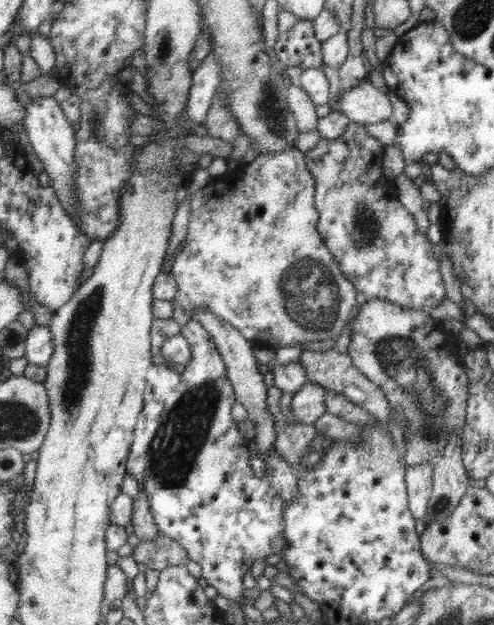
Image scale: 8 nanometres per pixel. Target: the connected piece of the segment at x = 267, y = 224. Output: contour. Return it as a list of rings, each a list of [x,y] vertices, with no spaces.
[[[292,146],[282,152],[273,154],[258,155],[248,164],[238,164],[234,170],[227,170],[222,177],[216,181],[210,180],[204,188],[198,189],[190,195],[190,221],[188,233],[184,241],[185,245],[180,250],[173,262],[172,273],[178,284],[178,295],[176,304],[182,308],[184,313],[194,312],[194,310],[208,310],[212,316],[224,320],[237,330],[246,341],[258,340],[264,342],[272,348],[287,348],[292,346],[304,346],[305,342],[322,342],[326,340],[336,340],[342,327],[350,314],[350,309],[356,300],[356,290],[350,282],[342,277],[338,266],[324,246],[321,236],[318,234],[316,223],[318,220],[317,210],[314,208],[313,201],[314,183],[313,176],[308,172],[305,159],[298,150],[292,150]]]

